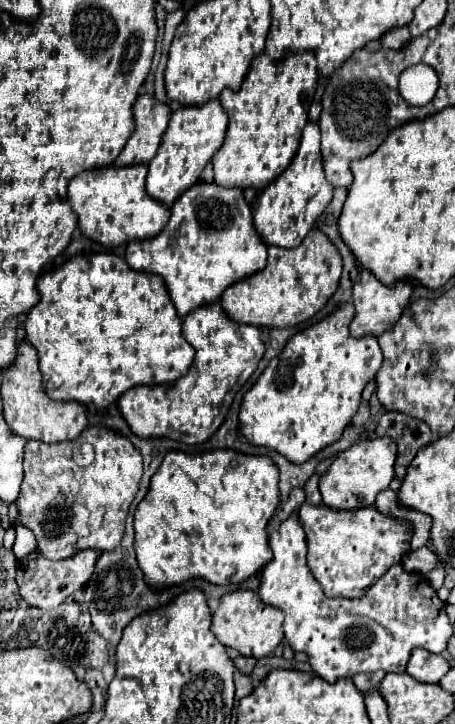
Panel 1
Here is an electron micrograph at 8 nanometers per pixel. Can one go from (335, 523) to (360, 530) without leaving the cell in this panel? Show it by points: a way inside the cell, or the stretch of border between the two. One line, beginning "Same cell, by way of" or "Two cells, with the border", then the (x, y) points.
Same cell, by way of (347, 530)

